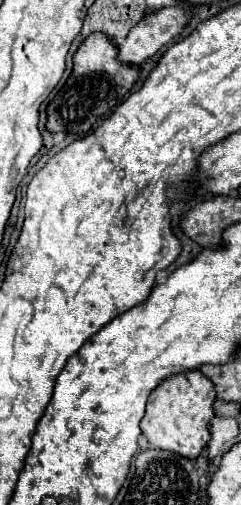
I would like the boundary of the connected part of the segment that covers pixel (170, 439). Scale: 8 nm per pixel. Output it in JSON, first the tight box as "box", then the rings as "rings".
{"box":[142,371,214,459],"rings":[[[200,371],[188,375],[174,375],[166,379],[148,397],[146,415],[142,419],[142,435],[152,449],[164,449],[186,459],[196,459],[212,441],[210,421],[214,419],[214,385]]]}

